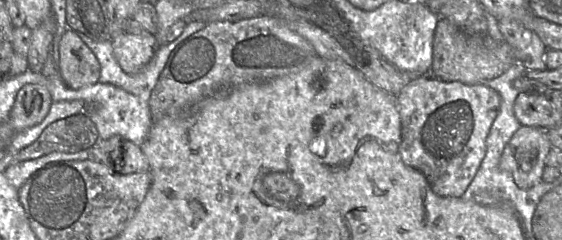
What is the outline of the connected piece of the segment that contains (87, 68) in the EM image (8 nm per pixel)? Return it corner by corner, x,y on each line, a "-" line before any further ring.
67,29
59,42
59,74
72,89
94,85
99,80
100,64
76,31

